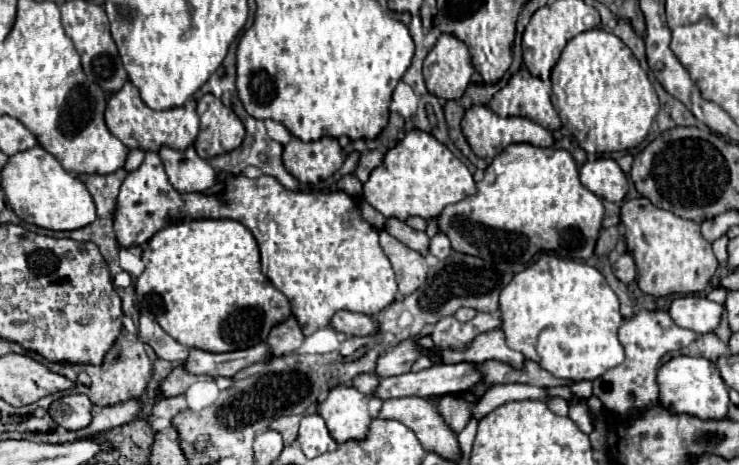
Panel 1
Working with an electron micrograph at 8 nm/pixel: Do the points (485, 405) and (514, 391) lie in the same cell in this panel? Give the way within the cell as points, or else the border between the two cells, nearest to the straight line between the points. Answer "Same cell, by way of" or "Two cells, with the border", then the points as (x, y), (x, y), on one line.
Same cell, by way of (498, 393)

